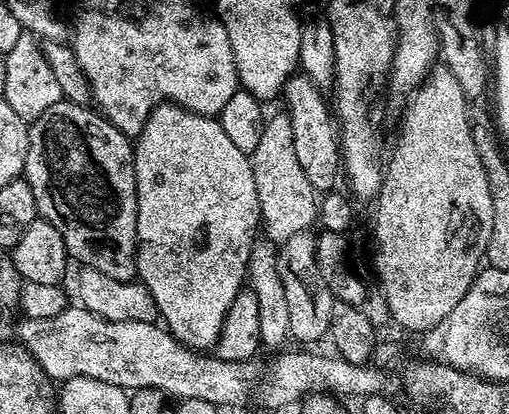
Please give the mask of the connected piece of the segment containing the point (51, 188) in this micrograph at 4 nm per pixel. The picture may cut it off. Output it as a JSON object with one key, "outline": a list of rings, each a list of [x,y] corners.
{"outline":[[[65,100],[52,104],[38,119],[29,123],[29,127],[24,177],[28,188],[32,188],[32,196],[36,196],[39,215],[50,222],[60,236],[64,236],[67,255],[73,261],[75,258],[83,267],[99,269],[115,280],[135,281],[138,272],[138,201],[131,139],[89,105],[78,106]]]}

